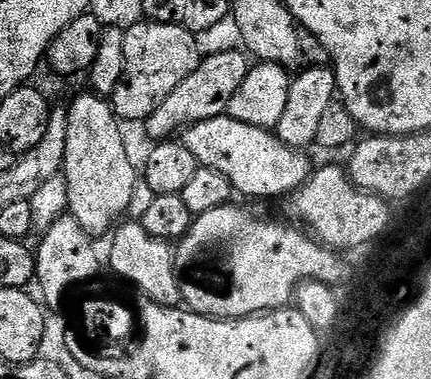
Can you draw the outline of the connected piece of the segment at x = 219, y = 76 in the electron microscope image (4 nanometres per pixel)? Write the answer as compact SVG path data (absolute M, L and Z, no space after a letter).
M219 51L208 59L207 56L200 58L197 69L193 69L193 73L189 73L189 77L185 77L185 81L181 81L181 85L177 85L177 89L173 89L173 93L169 93L169 97L165 97L165 101L161 101L161 105L157 105L157 109L153 109L151 116L146 119L152 140L170 140L174 131L179 133L192 123L227 114L233 93L241 89L241 81L245 81L252 68L248 56L239 51Z

